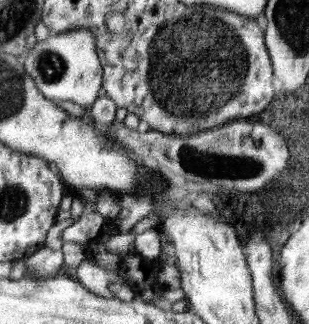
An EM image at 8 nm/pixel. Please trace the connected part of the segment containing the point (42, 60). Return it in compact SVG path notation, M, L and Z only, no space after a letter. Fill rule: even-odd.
M74 29L60 34L51 32L46 40L36 41L34 48L28 51L26 74L33 78L46 98L54 102L68 100L86 108L96 101L104 81L104 66L100 66L96 43L95 34L88 29Z

